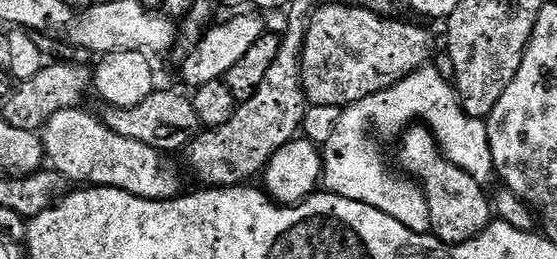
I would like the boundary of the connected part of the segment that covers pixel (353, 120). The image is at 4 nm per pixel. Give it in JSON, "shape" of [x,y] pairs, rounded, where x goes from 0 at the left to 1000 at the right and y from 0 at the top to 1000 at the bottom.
{"shape":[[[767,255],[711,317],[711,332],[616,417],[609,483],[576,583],[583,737],[632,764],[632,780],[654,780],[711,842],[711,857],[732,873],[732,888],[741,896],[774,900],[774,819],[756,722],[741,691],[724,687],[713,660],[698,664],[686,606],[686,571],[671,544],[671,494],[686,525],[715,533],[731,494],[752,471],[777,510],[786,568],[819,641],[826,641],[826,656],[847,672],[847,687],[860,703],[885,699],[890,668],[871,459],[838,432],[831,390],[822,390],[817,328],[806,317],[779,255]]]}

